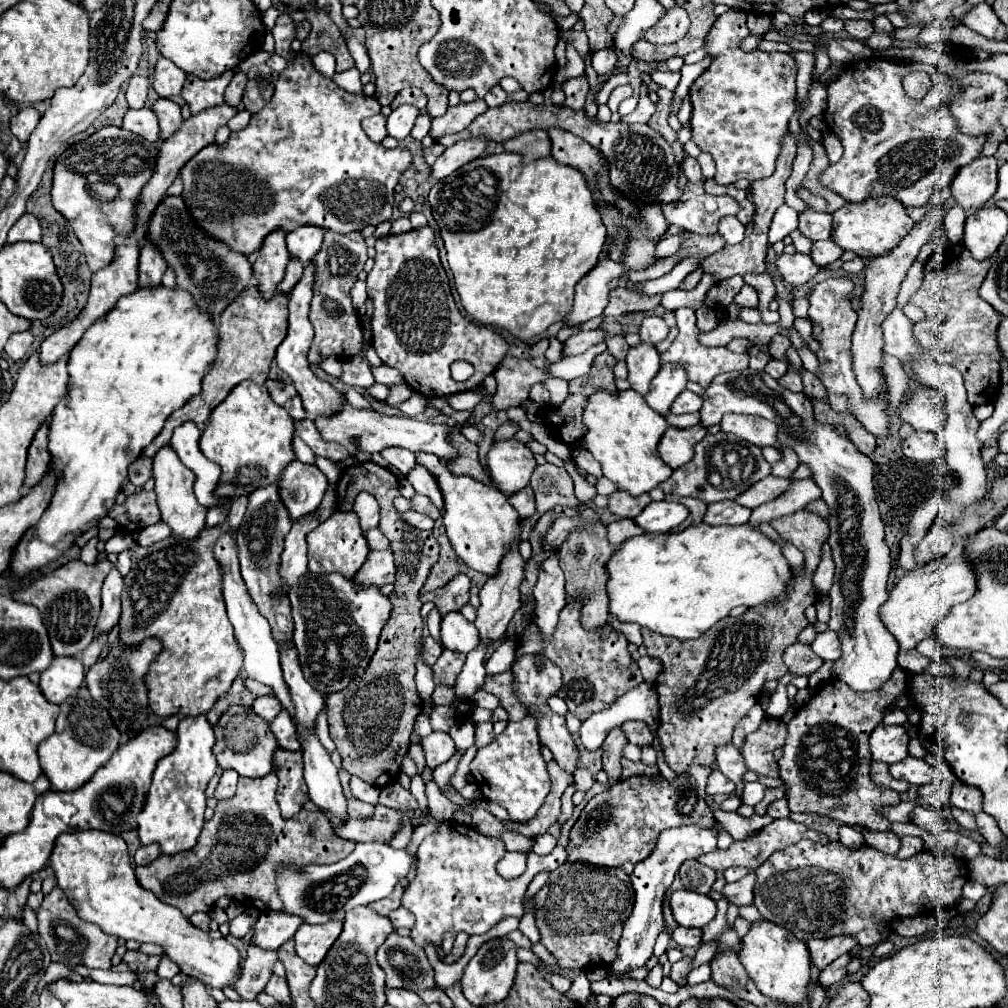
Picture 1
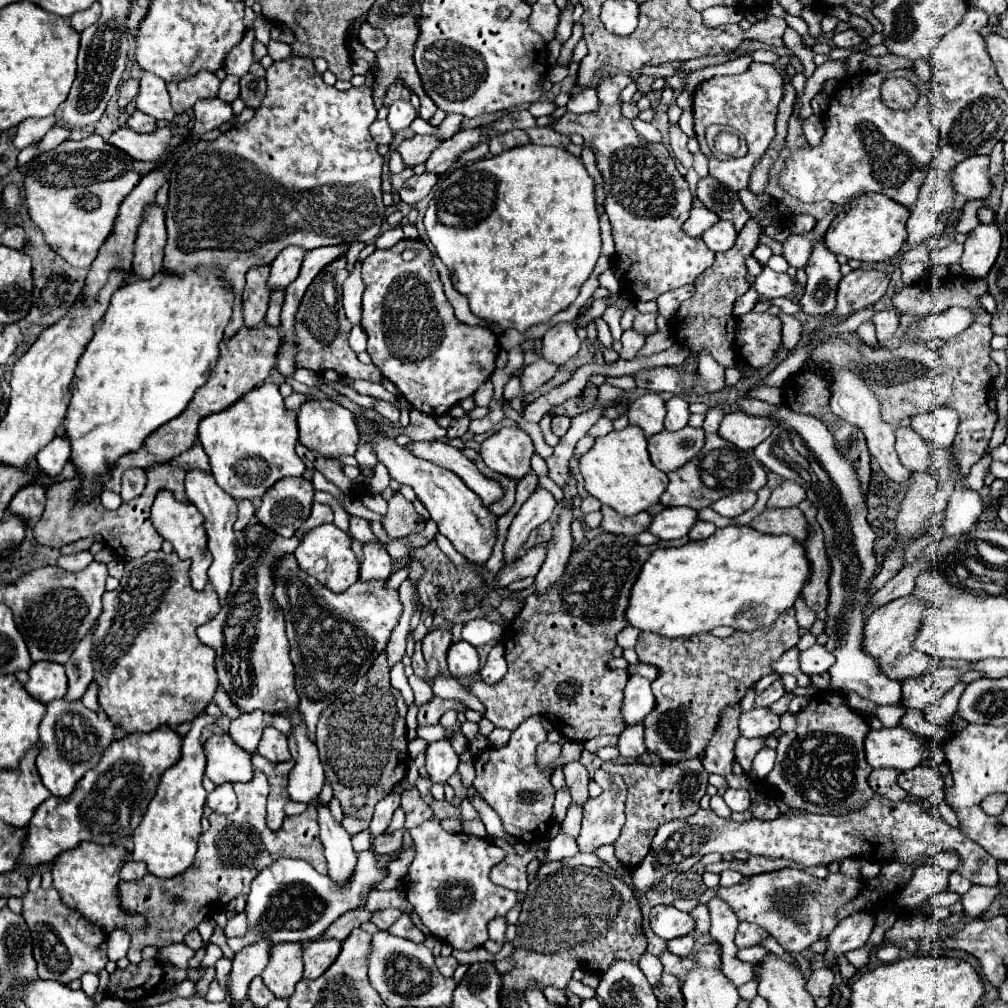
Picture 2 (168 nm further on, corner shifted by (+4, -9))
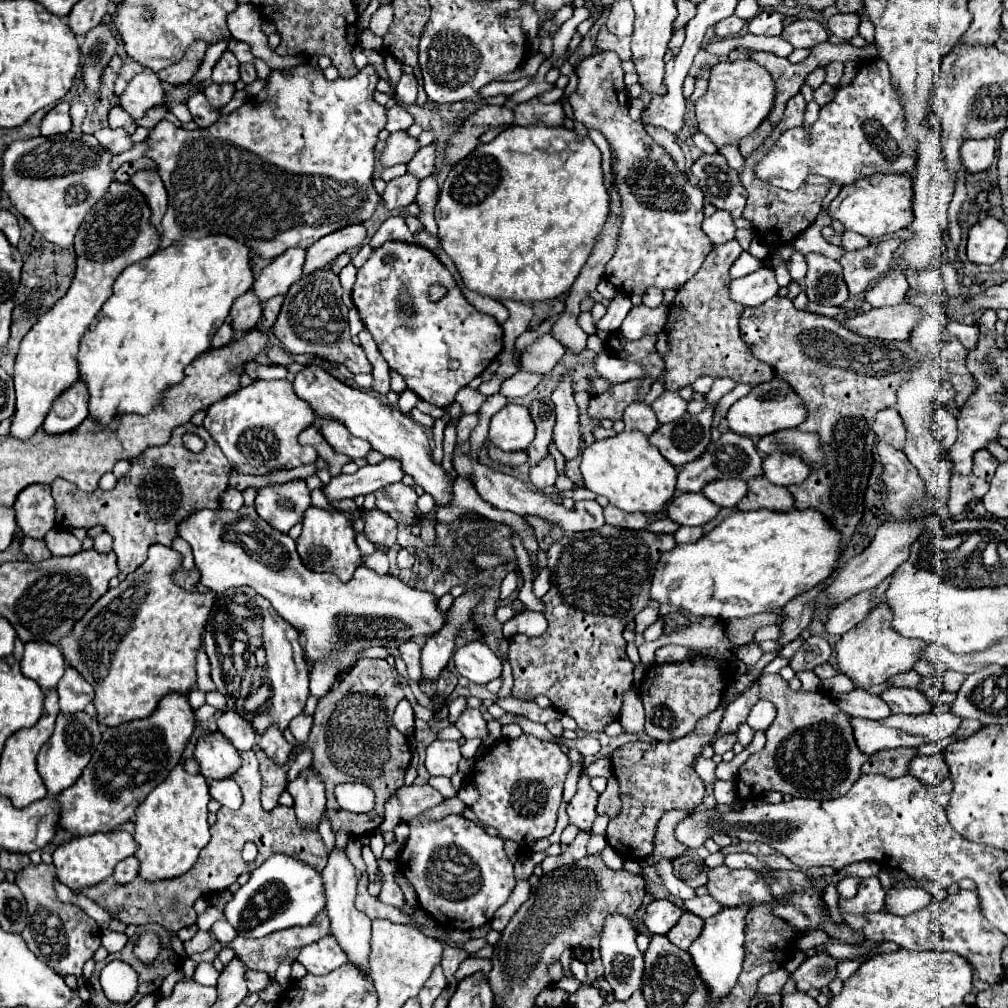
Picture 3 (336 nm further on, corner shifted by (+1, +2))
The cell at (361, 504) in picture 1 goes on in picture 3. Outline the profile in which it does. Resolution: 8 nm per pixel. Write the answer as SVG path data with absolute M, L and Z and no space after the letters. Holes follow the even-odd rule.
M458 478L456 484L454 484L454 502L450 508L440 508L438 510L438 522L442 524L452 524L456 522L458 518L470 514L470 512L478 512L482 514L484 518L488 520L494 520L494 522L500 522L500 524L506 524L510 526L512 530L516 530L522 538L522 544L524 548L528 550L530 554L530 562L532 562L532 568L536 568L536 552L538 552L538 542L532 534L532 530L526 526L524 518L518 518L514 516L512 512L504 512L504 510L496 510L492 504L484 502L474 486L466 480L466 478Z

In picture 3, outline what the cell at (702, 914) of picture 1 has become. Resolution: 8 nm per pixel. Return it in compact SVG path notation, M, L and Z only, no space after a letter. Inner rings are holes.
M652 900L646 908L644 926L652 934L668 934L682 916L682 908L670 900Z

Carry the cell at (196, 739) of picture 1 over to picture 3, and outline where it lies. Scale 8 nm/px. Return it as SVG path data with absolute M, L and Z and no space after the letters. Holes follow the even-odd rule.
M184 762L170 770L166 780L158 784L136 810L136 832L138 842L136 858L140 860L140 878L148 882L176 878L188 872L200 850L208 844L208 784L204 776L192 776L184 770Z

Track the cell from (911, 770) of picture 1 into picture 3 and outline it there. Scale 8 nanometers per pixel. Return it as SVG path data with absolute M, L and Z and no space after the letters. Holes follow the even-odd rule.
M940 752L932 754L932 756L914 756L908 766L908 774L918 778L924 784L936 786L944 778L948 778L948 766Z

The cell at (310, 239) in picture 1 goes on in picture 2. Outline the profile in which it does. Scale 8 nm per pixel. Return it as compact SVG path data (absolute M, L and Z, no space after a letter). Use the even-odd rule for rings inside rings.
M297 247L283 249L283 251L277 255L277 259L275 259L273 265L271 265L269 279L267 279L269 291L287 289L287 285L297 279L299 267L301 267L301 261L303 261L303 255L305 255L305 251L303 251L303 249L297 249Z

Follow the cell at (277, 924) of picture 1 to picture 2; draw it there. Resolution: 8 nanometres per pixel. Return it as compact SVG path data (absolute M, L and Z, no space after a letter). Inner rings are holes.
M259 941L257 945L249 945L243 951L235 953L233 967L231 967L231 973L227 979L231 1005L241 1005L247 999L249 981L253 977L257 977L261 973L261 969L265 969L271 947L273 947L273 943Z

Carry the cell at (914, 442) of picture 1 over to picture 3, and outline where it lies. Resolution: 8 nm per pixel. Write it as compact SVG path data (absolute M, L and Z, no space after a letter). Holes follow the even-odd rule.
M886 408L886 410L878 412L872 428L874 428L878 440L886 440L888 444L892 444L898 450L904 448L906 430L904 430L904 422L902 422L900 414L894 408Z

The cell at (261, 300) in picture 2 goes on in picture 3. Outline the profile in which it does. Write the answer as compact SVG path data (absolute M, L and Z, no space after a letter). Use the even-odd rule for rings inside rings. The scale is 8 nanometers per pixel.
M252 288L246 294L236 298L236 302L230 310L230 316L232 316L232 328L236 332L256 328L256 324L262 316L262 302L260 302L260 298L256 298Z

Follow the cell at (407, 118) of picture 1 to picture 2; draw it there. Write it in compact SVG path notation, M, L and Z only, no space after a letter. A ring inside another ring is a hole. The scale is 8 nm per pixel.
M393 101L393 105L389 105L387 121L395 133L409 127L415 117L417 117L417 111L411 105L411 101Z

